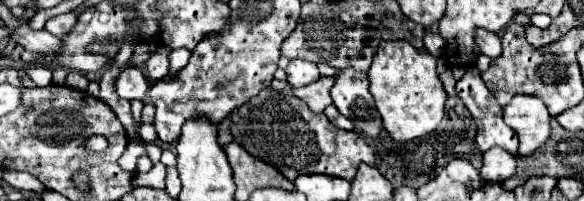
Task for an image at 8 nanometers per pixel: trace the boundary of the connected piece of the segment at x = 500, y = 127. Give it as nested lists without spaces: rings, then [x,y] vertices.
[[[472,69],[466,71],[464,77],[456,83],[456,93],[464,101],[466,109],[474,117],[474,123],[478,127],[476,131],[476,145],[484,153],[490,147],[498,145],[512,155],[516,155],[518,149],[518,137],[516,133],[504,123],[502,119],[502,107],[498,105],[496,97],[488,91],[484,81],[480,79],[480,71]]]

